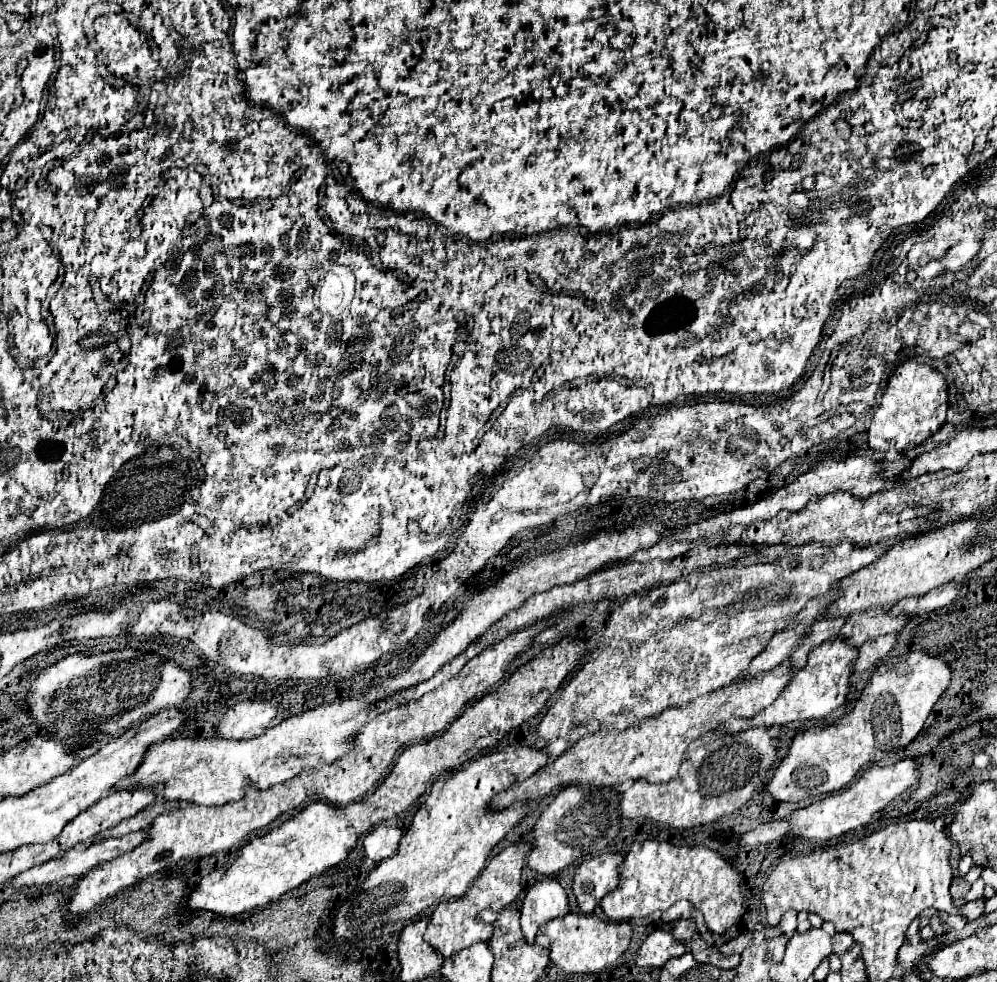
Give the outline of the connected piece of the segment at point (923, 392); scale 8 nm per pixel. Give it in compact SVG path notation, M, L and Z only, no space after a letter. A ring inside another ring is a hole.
M905 361L888 378L881 405L875 411L869 427L869 447L873 451L889 449L903 451L907 447L917 447L943 427L945 413L947 413L945 377L929 365Z

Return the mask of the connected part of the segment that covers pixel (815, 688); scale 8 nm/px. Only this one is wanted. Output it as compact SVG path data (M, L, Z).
M829 639L829 641L821 643L819 647L815 647L809 653L807 665L793 675L789 685L779 693L779 697L769 707L759 711L749 721L723 723L717 731L731 735L731 733L747 731L747 729L753 729L753 727L779 727L779 725L785 725L785 723L791 723L791 721L825 717L827 713L831 713L833 709L837 709L839 705L845 703L845 695L849 693L849 675L851 675L849 663L855 657L857 657L857 649L843 643L841 639Z

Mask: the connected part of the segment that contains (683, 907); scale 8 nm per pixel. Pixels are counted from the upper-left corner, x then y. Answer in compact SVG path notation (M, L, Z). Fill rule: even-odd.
M677 901L675 905L671 905L671 907L661 915L661 923L663 923L663 925L673 925L675 921L679 921L679 919L689 919L689 917L695 919L699 933L707 933L707 941L711 943L711 935L709 935L709 929L707 929L707 925L705 925L705 919L703 919L701 911L697 911L689 901Z

